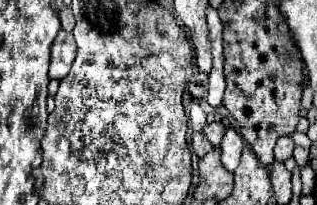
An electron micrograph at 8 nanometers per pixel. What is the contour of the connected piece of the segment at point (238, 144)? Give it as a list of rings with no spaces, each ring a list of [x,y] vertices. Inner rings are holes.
[[[228,129],[224,139],[222,139],[222,165],[228,169],[228,171],[234,171],[240,163],[240,155],[242,155],[242,147],[244,147],[244,141],[242,137],[234,131],[234,129]]]

